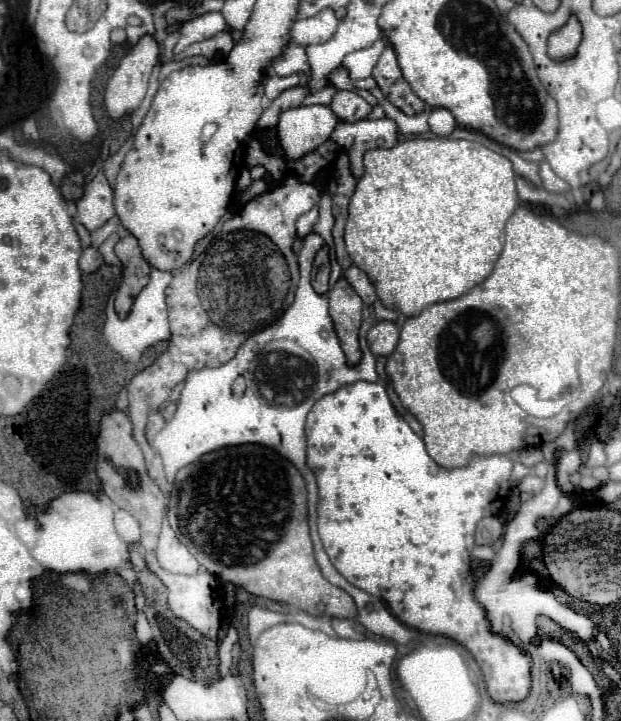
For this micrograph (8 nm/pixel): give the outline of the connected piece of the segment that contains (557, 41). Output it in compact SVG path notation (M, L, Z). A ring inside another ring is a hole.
M571 18L559 32L551 34L551 40L549 40L549 56L553 60L561 60L563 56L569 56L571 52L575 52L579 40L581 40L579 22L575 18Z

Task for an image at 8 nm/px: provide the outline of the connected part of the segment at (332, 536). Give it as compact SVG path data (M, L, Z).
M355 382L349 386L339 388L333 394L323 396L309 412L307 416L307 424L305 424L305 436L307 436L307 466L313 470L315 478L317 478L317 486L319 486L319 504L317 504L317 526L319 526L319 536L323 542L323 548L331 560L331 564L337 568L337 572L341 576L345 576L353 586L385 600L391 613L411 628L417 628L421 632L428 634L441 634L441 636L449 636L453 640L457 640L459 644L463 644L475 658L477 664L483 670L485 682L487 682L487 690L489 696L495 702L519 702L529 694L531 688L531 676L529 676L529 668L531 668L531 658L527 654L523 654L515 644L511 644L509 640L505 640L503 636L491 634L489 632L489 622L485 618L485 610L479 606L479 602L473 598L473 580L469 580L469 568L471 568L471 550L475 546L473 542L473 534L475 534L475 526L483 516L489 514L497 514L497 502L501 502L501 492L507 496L509 488L511 488L511 468L513 462L507 456L475 456L471 460L471 466L463 466L463 468L455 468L455 470L445 470L441 466L437 466L427 450L423 440L409 428L409 424L395 412L395 408L391 406L391 400L385 392L385 388L377 382Z

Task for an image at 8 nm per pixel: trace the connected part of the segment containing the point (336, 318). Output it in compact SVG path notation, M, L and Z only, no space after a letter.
M341 278L333 290L329 290L329 314L335 324L337 338L347 356L347 366L355 366L361 360L359 348L359 326L361 326L361 298Z

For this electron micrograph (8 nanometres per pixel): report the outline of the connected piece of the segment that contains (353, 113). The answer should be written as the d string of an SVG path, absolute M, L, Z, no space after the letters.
M339 90L331 102L331 110L335 112L335 116L339 120L345 120L345 122L357 122L357 120L363 120L367 118L367 114L371 112L371 106L361 98L357 96L355 92L349 92L349 90Z

